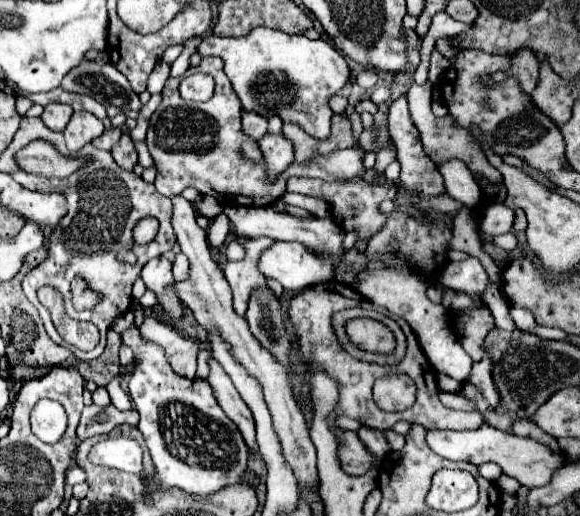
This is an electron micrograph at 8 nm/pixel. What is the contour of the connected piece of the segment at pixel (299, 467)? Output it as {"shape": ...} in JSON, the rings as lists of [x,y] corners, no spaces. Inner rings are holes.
{"shape":[[[173,197],[173,229],[177,233],[177,243],[181,245],[181,251],[189,257],[191,261],[191,273],[189,273],[189,281],[183,283],[175,283],[175,293],[179,297],[181,303],[185,303],[193,315],[197,317],[199,325],[203,325],[205,329],[221,329],[221,335],[233,345],[233,355],[237,357],[237,361],[241,361],[241,365],[245,365],[245,369],[259,379],[259,383],[263,385],[263,393],[265,393],[265,401],[269,405],[269,411],[273,413],[273,421],[275,421],[275,429],[281,437],[283,443],[283,453],[289,461],[289,465],[295,471],[295,477],[299,479],[299,491],[303,487],[313,487],[317,485],[317,467],[315,467],[315,447],[309,439],[307,433],[307,421],[293,397],[293,387],[289,385],[289,377],[285,375],[285,369],[275,363],[275,359],[263,351],[255,337],[249,333],[249,325],[245,319],[241,319],[235,311],[233,311],[233,295],[231,295],[231,287],[223,275],[223,271],[217,267],[217,263],[211,259],[209,253],[209,245],[207,245],[207,233],[195,223],[195,211],[191,207],[191,203],[183,197]]]}

